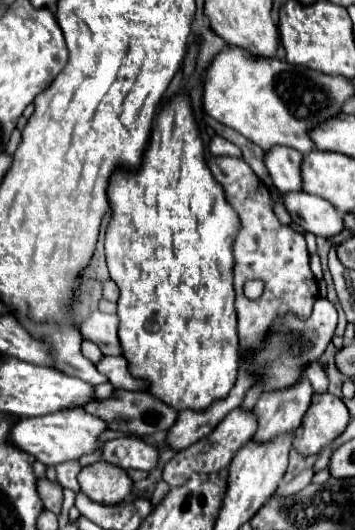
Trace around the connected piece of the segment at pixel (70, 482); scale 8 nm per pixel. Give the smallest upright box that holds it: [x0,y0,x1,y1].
[55,462,81,492]

